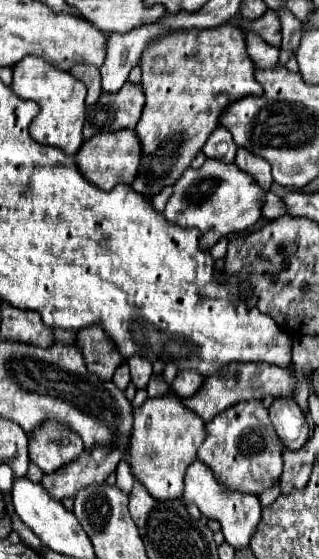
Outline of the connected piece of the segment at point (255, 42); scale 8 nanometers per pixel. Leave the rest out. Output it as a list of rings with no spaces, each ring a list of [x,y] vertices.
[[[251,33],[247,35],[247,51],[259,69],[277,69],[279,67],[279,49],[267,45],[257,35],[251,35]]]

